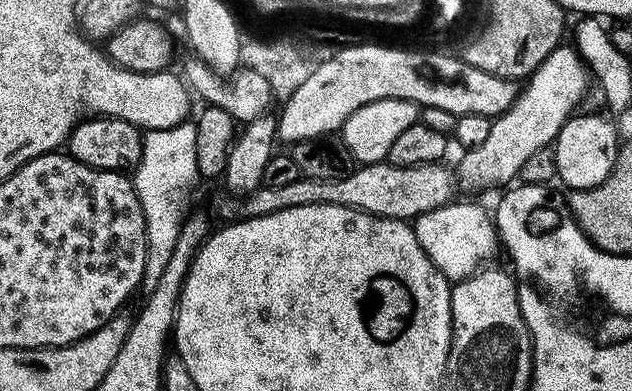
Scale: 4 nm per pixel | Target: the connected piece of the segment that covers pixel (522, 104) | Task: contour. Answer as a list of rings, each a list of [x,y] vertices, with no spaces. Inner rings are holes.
[[[567,44],[557,46],[527,79],[525,90],[519,91],[513,105],[493,121],[485,142],[462,154],[464,156],[458,166],[458,174],[456,170],[457,181],[459,178],[464,185],[474,188],[513,183],[518,172],[531,158],[555,141],[563,124],[575,111],[574,104],[586,92],[586,78],[587,67],[575,47]]]

